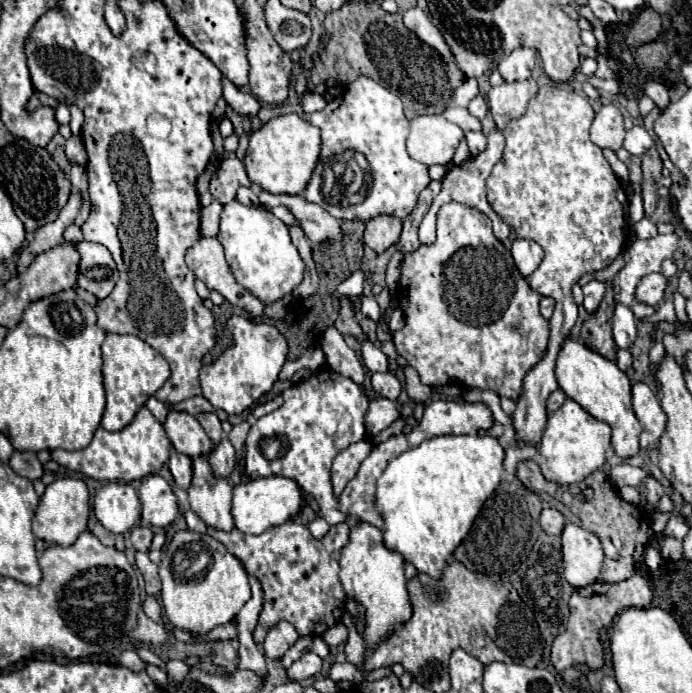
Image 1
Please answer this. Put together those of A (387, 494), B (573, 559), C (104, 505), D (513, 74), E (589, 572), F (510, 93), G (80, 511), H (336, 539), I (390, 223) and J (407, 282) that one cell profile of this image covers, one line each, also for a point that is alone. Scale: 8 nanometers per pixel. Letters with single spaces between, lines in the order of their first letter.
A
B E
C
D
F
G
H
I
J

